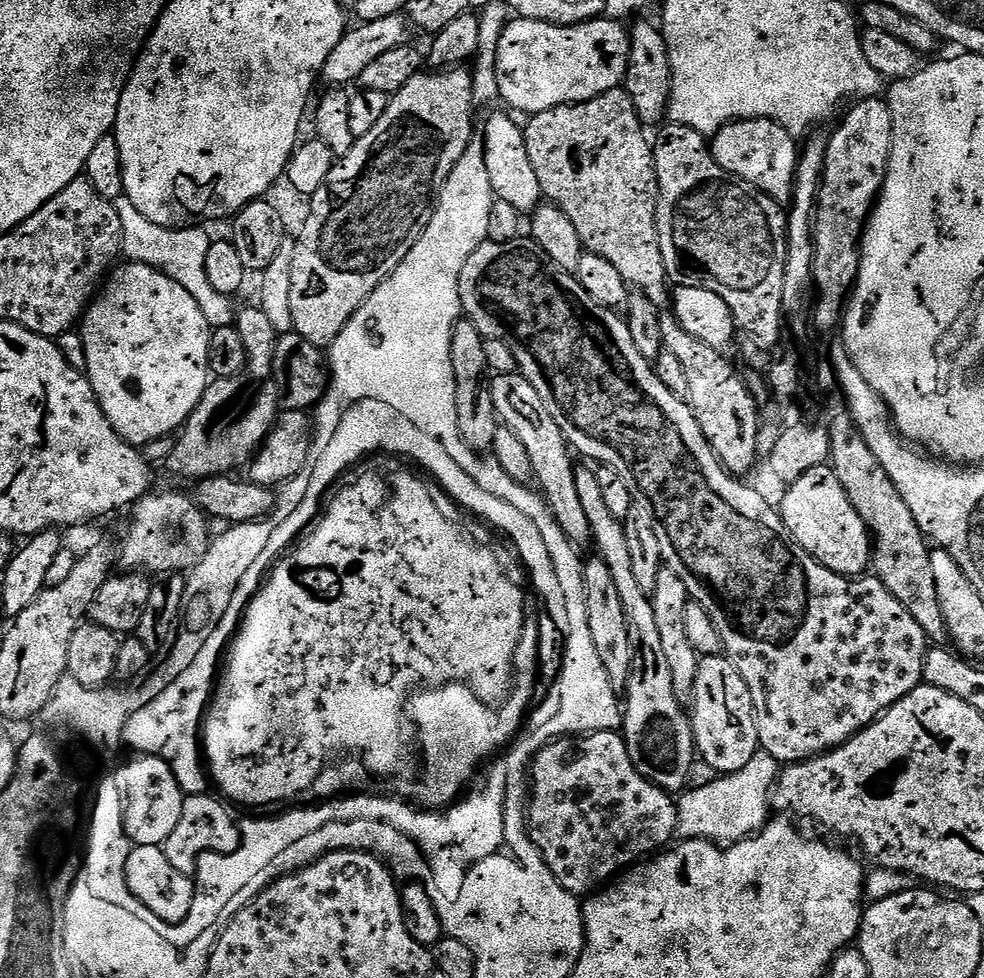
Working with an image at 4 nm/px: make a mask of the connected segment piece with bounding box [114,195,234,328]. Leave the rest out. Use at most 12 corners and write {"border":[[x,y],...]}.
{"border":[[128,196],[114,203],[123,259],[174,278],[212,328],[233,301],[210,286],[207,227],[163,228]]}

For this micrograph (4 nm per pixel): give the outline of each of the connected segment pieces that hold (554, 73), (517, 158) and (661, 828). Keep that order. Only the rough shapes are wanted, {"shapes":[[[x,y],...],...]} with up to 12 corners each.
{"shapes":[[[513,19],[499,99],[535,114],[621,87],[629,29]],[[494,113],[482,139],[495,199],[522,214],[544,191],[523,127]],[[619,731],[546,743],[527,831],[584,898],[677,835]]]}

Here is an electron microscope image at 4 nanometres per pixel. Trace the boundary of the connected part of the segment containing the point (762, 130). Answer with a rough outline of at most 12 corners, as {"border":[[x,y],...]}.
{"border":[[773,120],[711,137],[718,166],[791,201],[798,140]]}

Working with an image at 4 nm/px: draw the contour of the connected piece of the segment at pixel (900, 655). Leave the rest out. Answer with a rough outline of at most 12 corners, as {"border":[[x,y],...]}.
{"border":[[535,240],[463,315],[656,512],[750,686],[823,756],[922,683],[928,635],[724,469],[627,319]]}

